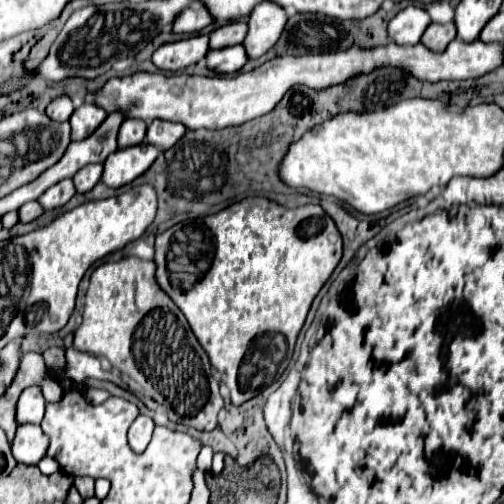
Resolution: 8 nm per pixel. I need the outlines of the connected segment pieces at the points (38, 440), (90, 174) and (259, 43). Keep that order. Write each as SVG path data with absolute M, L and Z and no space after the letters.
M19 424L13 440L13 456L23 464L37 464L49 446L49 438L37 424Z
M89 164L85 168L81 168L75 176L73 176L73 182L75 182L75 188L77 192L89 192L101 178L103 174L103 164Z
M261 2L247 18L247 36L243 40L247 58L263 56L279 40L285 30L287 14L279 4Z

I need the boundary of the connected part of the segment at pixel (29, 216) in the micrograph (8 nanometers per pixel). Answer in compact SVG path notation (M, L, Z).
M27 202L19 210L19 222L31 222L43 214L43 208L39 202Z

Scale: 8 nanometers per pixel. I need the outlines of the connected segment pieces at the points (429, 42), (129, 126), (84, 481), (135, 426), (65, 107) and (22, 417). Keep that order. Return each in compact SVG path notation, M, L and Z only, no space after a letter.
M429 24L427 30L421 36L421 44L425 44L429 50L433 52L443 52L449 44L449 40L453 40L457 36L455 32L455 24Z
M127 118L125 124L121 124L121 132L119 132L119 148L129 148L129 146L141 144L143 138L145 138L145 130L147 130L147 124L145 124L143 120Z
M75 478L73 484L83 498L89 498L89 496L93 496L93 482L95 482L93 478Z
M147 416L135 418L135 422L131 424L131 428L127 432L127 440L129 440L129 446L131 446L133 452L141 454L147 448L151 434L153 434L153 428L155 428L155 424L153 424L151 418L147 418Z
M57 96L57 98L53 98L51 102L49 102L49 106L47 106L47 110L45 110L45 114L49 116L49 118L53 118L53 120L69 120L69 116L73 114L73 102L71 102L71 98L69 96Z
M39 386L25 388L17 402L17 422L41 422L45 412L45 398Z

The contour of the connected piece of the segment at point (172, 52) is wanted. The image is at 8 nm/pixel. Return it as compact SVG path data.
M193 36L177 42L163 44L153 54L153 64L159 70L183 70L197 60L205 58L205 52L209 52L209 38L207 36Z

